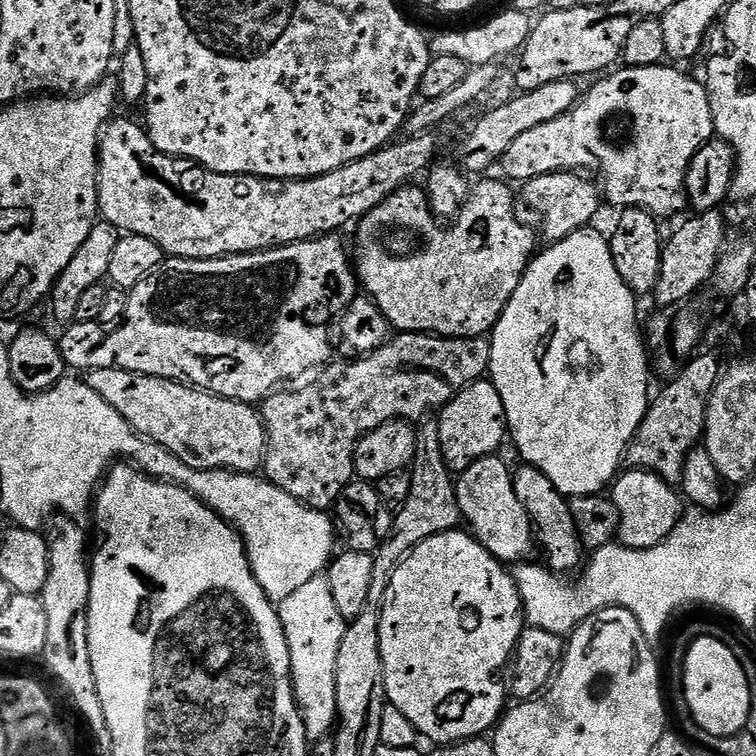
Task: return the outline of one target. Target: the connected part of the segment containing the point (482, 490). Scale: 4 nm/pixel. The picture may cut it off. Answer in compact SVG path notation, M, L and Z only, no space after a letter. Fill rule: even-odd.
M497 454L478 458L455 481L456 497L463 523L474 533L476 541L496 560L508 566L527 561L532 548L537 547L532 530L532 520L526 514L526 506L518 502L512 481L513 469Z

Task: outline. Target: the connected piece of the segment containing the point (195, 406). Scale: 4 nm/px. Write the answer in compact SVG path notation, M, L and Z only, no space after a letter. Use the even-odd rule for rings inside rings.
M117 368L91 369L86 383L98 398L114 406L138 435L170 450L170 454L182 458L195 472L226 468L229 472L256 474L263 469L268 433L252 404L227 400L212 392L179 384L177 380Z

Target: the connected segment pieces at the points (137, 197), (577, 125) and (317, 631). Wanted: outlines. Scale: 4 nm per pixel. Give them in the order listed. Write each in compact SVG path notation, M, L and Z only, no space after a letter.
M113 118L100 131L99 215L103 223L113 224L117 233L150 238L150 242L158 242L169 257L182 260L217 260L219 256L265 252L267 248L281 248L335 233L340 230L336 228L359 221L361 216L374 210L374 206L381 204L387 196L393 196L397 190L415 181L412 179L433 163L437 138L432 134L404 138L401 144L389 143L369 156L343 164L338 170L321 176L309 176L307 180L270 180L258 176L222 174L202 168L193 160L167 156L154 146L147 131L137 124L132 120Z
M664 64L641 68L617 67L608 74L613 76L605 75L600 78L605 80L598 81L589 92L587 89L571 112L562 114L562 118L554 118L554 122L545 122L510 142L502 161L503 175L509 181L527 182L551 172L600 172L598 184L603 199L607 203L609 200L616 210L641 208L657 218L678 215L686 208L684 183L688 167L702 145L713 139L716 127L707 87L676 68L679 67Z
M323 575L315 576L306 586L294 590L290 598L279 601L280 621L286 634L286 642L290 650L290 666L292 667L292 693L296 696L296 707L300 709L300 717L309 741L323 740L336 727L336 695L334 694L334 666L338 662L338 646L342 646L342 634L346 622L342 614L338 614L338 606L334 606L334 598L330 594L330 586Z

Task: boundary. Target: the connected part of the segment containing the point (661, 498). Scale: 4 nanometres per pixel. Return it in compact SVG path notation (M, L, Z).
M624 470L610 488L610 499L620 511L619 543L625 548L646 550L658 546L676 528L682 515L682 496L655 472Z

